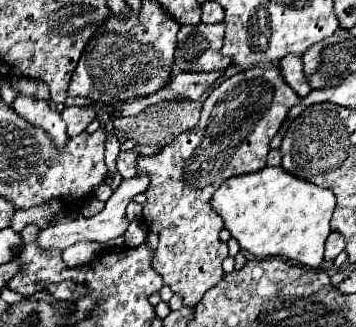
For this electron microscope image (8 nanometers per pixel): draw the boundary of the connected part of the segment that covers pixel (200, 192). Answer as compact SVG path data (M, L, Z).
M275 65L253 67L249 71L241 71L229 79L225 79L219 87L215 87L203 103L199 123L175 137L169 145L165 145L155 155L137 155L137 175L147 175L151 179L145 195L147 201L143 205L143 223L149 231L159 235L159 245L153 259L153 269L163 277L163 283L171 287L173 293L185 299L187 307L193 307L207 289L211 289L221 277L221 261L227 257L227 243L219 239L219 231L223 229L221 215L211 207L211 197L221 181L229 175L253 173L265 167L265 157L269 153L269 141L279 133L281 125L287 119L287 113L301 99L277 73Z

